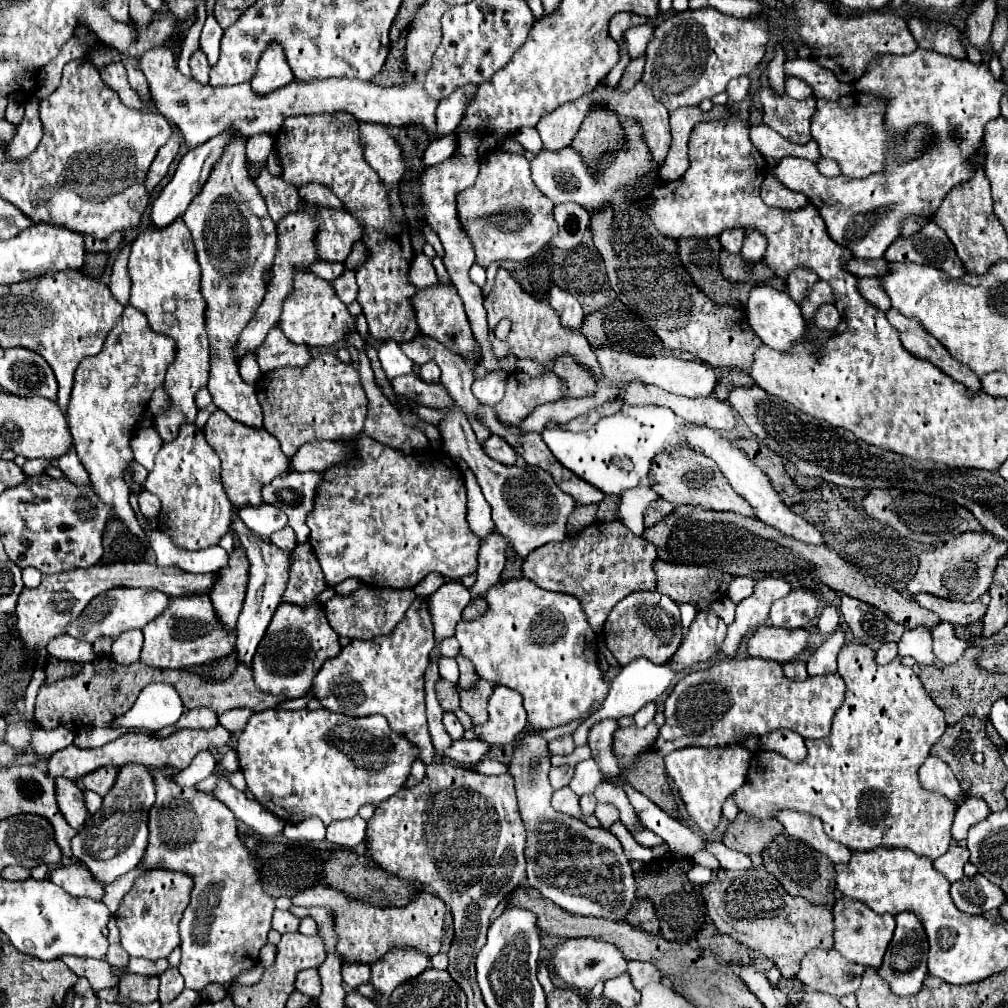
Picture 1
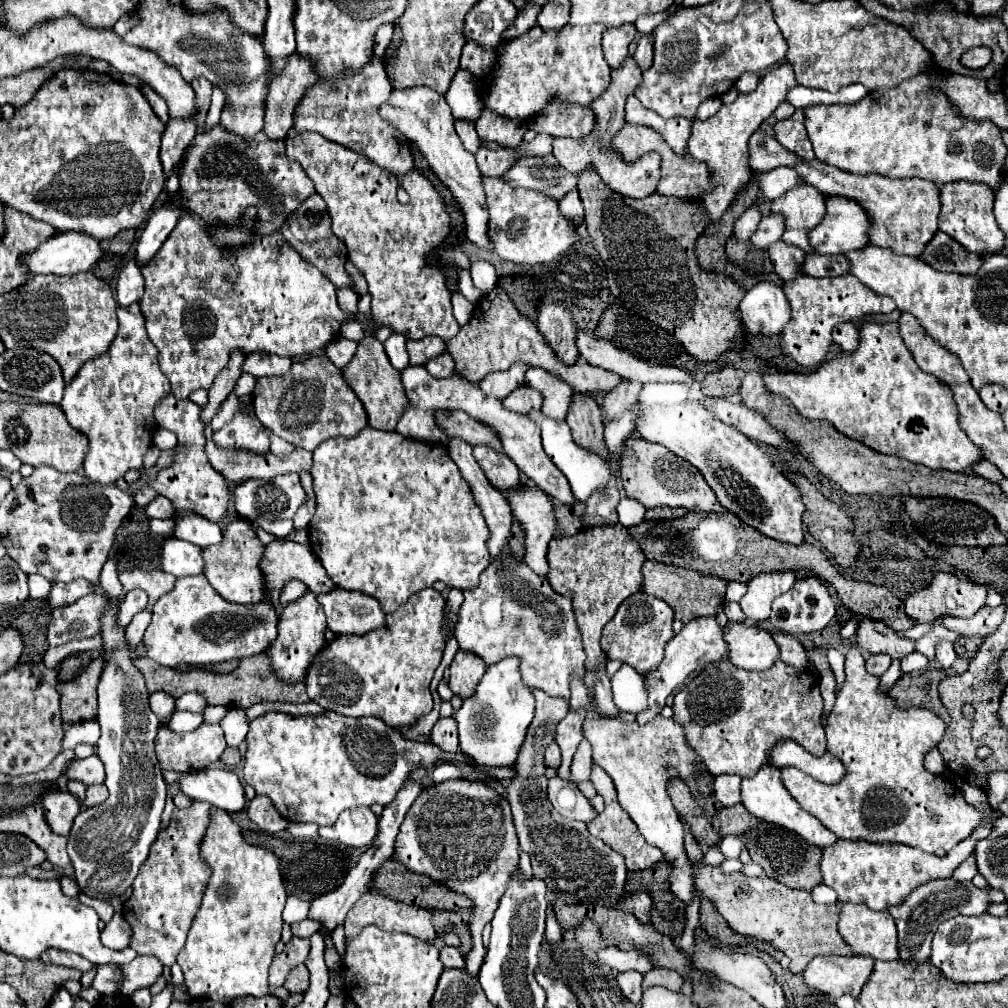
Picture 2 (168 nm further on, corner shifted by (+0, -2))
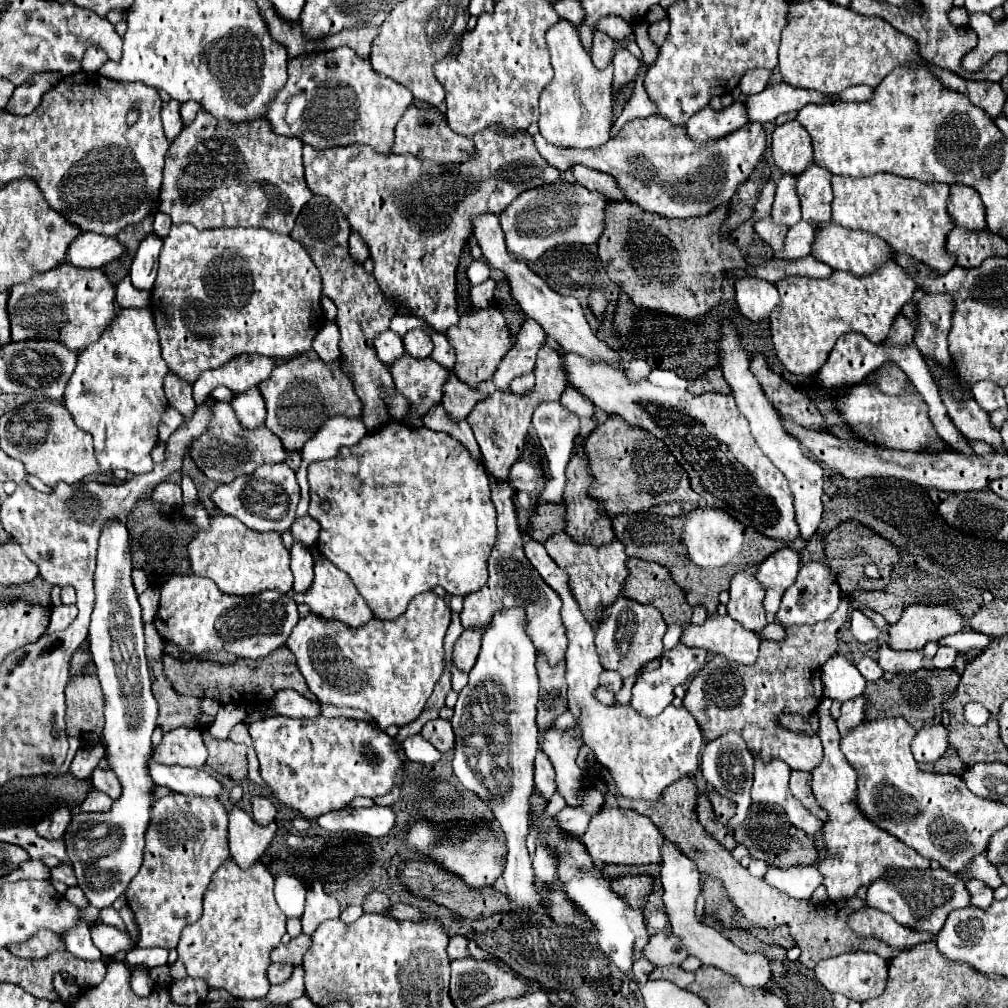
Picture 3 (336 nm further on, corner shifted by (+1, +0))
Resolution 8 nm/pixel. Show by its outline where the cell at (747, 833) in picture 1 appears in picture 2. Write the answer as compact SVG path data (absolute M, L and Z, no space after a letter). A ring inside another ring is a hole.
M736 804L732 808L722 808L716 818L714 818L714 830L720 834L720 836L726 836L726 834L742 834L746 830L750 830L754 824L754 818L746 812L746 808L742 804Z

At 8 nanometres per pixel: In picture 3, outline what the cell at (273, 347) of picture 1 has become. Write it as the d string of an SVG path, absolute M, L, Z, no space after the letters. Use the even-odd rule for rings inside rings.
M241 354L239 358L227 362L227 366L203 372L201 378L193 384L193 400L201 404L217 386L227 386L233 392L249 390L257 386L261 380L265 380L273 368L275 362L267 356Z

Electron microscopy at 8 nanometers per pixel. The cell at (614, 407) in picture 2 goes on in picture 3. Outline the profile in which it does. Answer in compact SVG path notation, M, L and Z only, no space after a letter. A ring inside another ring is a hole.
M631 360L629 368L625 370L625 376L629 380L639 380L639 378L645 378L649 372L651 372L651 366L645 360Z

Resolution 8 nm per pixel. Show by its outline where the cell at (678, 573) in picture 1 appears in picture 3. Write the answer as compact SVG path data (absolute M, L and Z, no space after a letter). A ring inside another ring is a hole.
M631 558L627 566L631 570L631 574L627 576L625 588L623 588L623 594L627 598L633 598L643 604L651 604L657 610L661 610L665 624L687 624L689 622L693 608L687 604L685 590L671 578L671 572L667 568L663 568L657 562L647 562L647 560L639 560L639 558Z

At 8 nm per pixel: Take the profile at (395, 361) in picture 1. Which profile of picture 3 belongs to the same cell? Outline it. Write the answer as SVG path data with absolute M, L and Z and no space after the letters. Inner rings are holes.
M391 330L379 334L375 338L375 350L377 350L377 356L383 364L391 366L395 360L399 360L403 354L405 354L405 346L403 346L403 338Z

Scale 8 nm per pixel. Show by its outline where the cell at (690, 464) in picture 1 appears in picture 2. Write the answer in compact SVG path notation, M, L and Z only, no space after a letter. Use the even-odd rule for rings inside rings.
M630 436L628 448L624 448L624 460L620 460L620 478L628 498L638 500L644 508L656 506L670 506L670 508L686 508L686 510L702 510L702 512L724 512L726 508L720 506L714 492L702 478L702 474L670 452L668 448L648 442L644 438Z

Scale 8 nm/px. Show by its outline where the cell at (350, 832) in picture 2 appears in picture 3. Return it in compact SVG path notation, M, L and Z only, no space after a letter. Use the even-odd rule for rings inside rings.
M347 806L339 812L319 816L317 824L327 832L351 830L351 832L369 834L373 838L381 838L393 828L395 814L391 808L383 808L383 806L373 806L373 808Z

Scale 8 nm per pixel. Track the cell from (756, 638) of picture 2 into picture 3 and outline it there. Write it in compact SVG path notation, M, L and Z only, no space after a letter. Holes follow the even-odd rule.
M713 616L707 618L703 626L683 626L681 640L687 646L703 648L715 654L725 656L727 660L733 660L737 664L755 664L761 638L743 628L739 622L735 622L729 616Z

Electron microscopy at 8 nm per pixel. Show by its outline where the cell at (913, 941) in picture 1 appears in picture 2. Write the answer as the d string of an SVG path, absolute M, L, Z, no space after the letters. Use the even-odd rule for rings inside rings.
M954 878L944 880L932 880L928 884L920 884L916 892L912 892L908 898L904 898L900 904L888 908L892 914L896 926L898 926L898 948L900 948L900 960L928 960L930 956L930 944L932 936L940 922L952 916L980 916L986 912L988 904L1006 902L1006 896L1000 890L980 890L972 882L956 882Z

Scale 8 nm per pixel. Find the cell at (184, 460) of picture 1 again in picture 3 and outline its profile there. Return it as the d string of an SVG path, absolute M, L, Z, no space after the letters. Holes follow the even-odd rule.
M169 374L165 378L165 394L167 394L167 400L169 400L171 408L181 412L185 418L193 416L197 404L191 396L191 386L187 382L177 380L177 378L173 378L173 374Z

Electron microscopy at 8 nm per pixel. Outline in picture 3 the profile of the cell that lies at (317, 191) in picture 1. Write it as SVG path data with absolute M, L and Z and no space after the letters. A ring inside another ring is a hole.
M201 108L193 124L183 128L169 146L169 152L165 156L159 210L169 214L173 224L189 222L199 230L223 226L253 226L289 234L297 214L313 196L303 176L301 146L303 142L295 136L277 136L267 120L249 122L247 126L239 126L239 130L233 130L233 126L227 128L223 122Z

